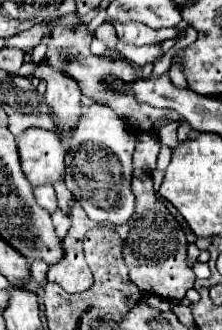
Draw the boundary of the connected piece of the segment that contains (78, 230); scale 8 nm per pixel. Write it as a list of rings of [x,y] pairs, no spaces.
[[[74,205],[70,211],[70,229],[64,237],[64,257],[56,265],[50,265],[46,279],[60,285],[68,293],[82,293],[92,287],[92,271],[84,261],[84,235],[92,229],[92,221],[80,205]]]

